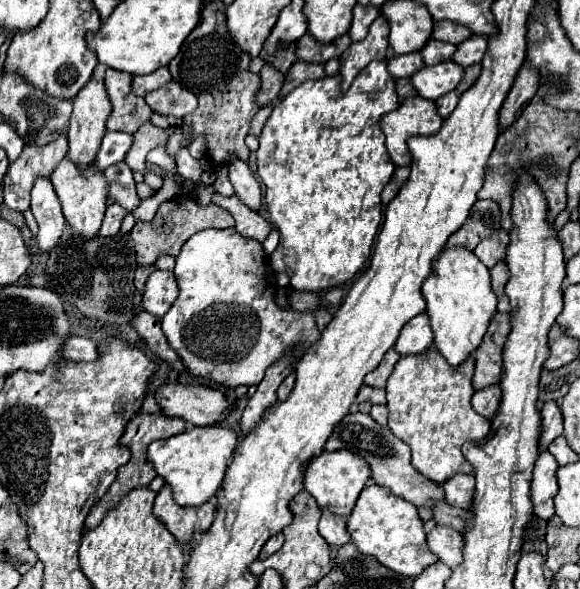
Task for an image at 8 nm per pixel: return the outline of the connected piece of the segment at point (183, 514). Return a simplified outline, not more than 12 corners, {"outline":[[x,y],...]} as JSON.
{"outline":[[168,485],[156,495],[154,517],[180,541],[214,521],[216,505],[178,507]]}

